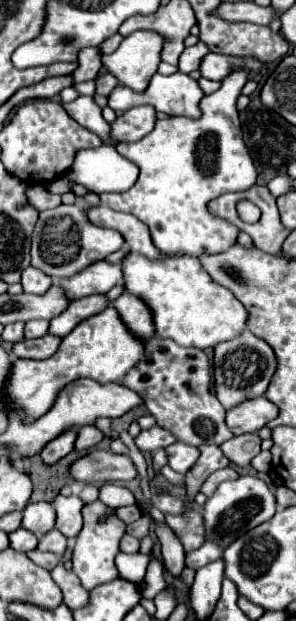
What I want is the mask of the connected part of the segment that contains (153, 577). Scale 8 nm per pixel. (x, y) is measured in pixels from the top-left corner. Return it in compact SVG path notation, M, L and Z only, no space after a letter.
M152 555L150 567L148 567L148 573L146 573L146 579L144 579L142 595L144 595L144 599L154 599L164 587L166 587L164 567L162 567L162 563Z

